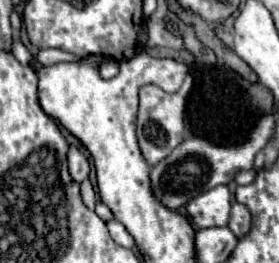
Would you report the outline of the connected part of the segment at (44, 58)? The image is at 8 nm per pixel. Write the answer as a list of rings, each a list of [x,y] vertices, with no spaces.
[[[40,50],[38,52],[38,58],[36,58],[42,66],[52,66],[52,64],[58,64],[58,62],[66,62],[66,60],[70,60],[70,62],[80,62],[80,60],[84,60],[84,58],[80,58],[80,56],[74,56],[74,54],[70,54],[70,52],[64,52],[64,50]]]

